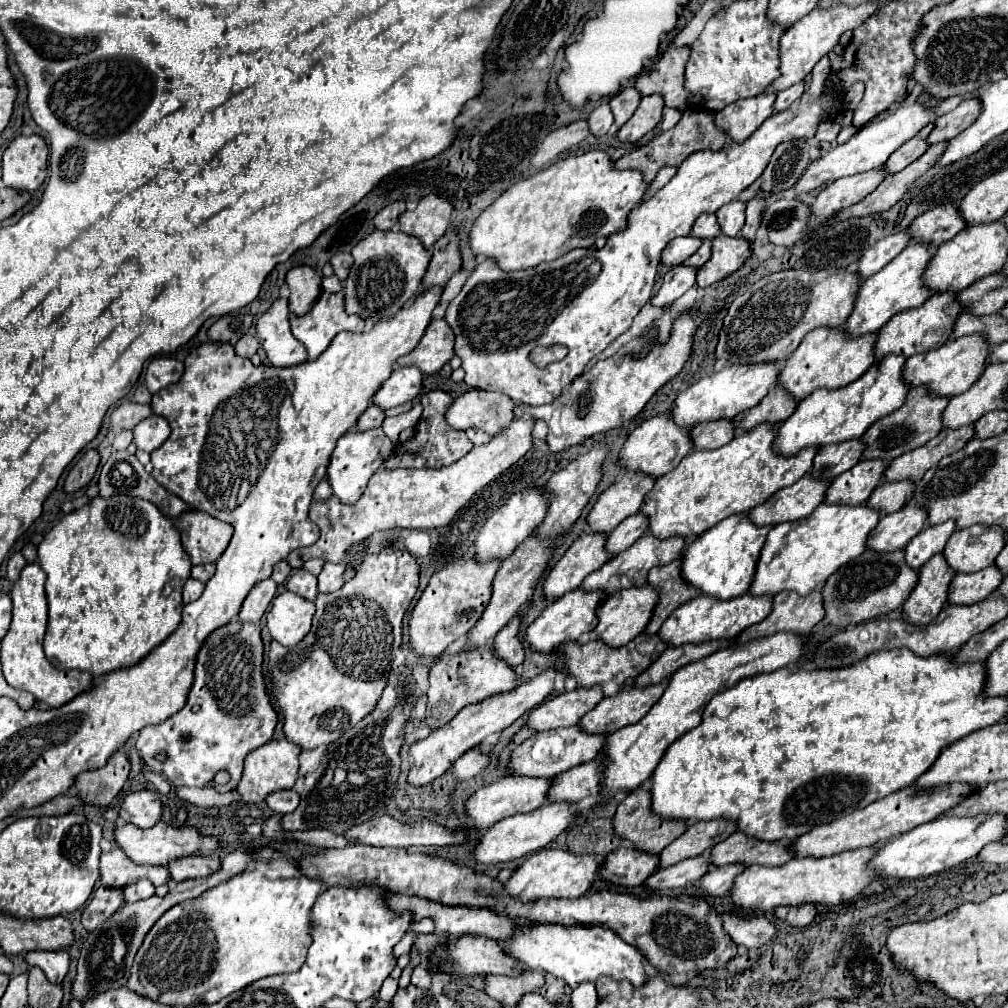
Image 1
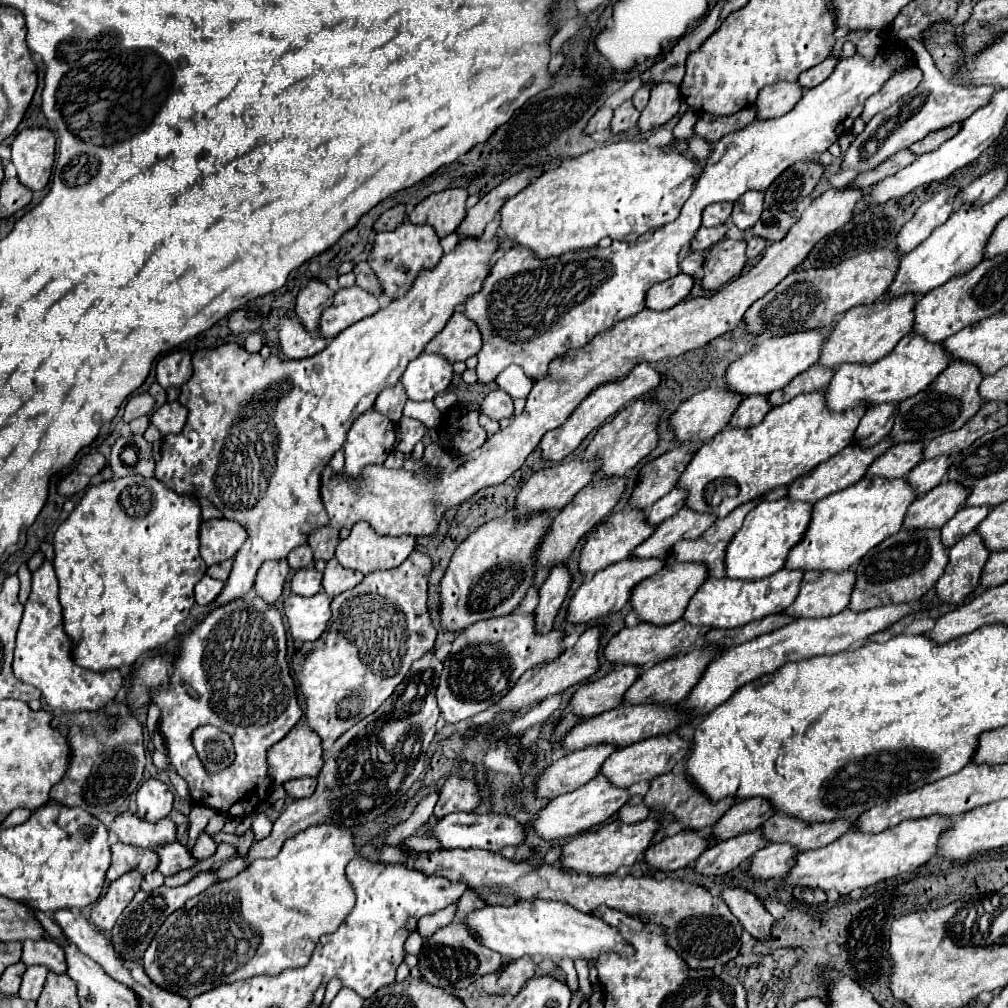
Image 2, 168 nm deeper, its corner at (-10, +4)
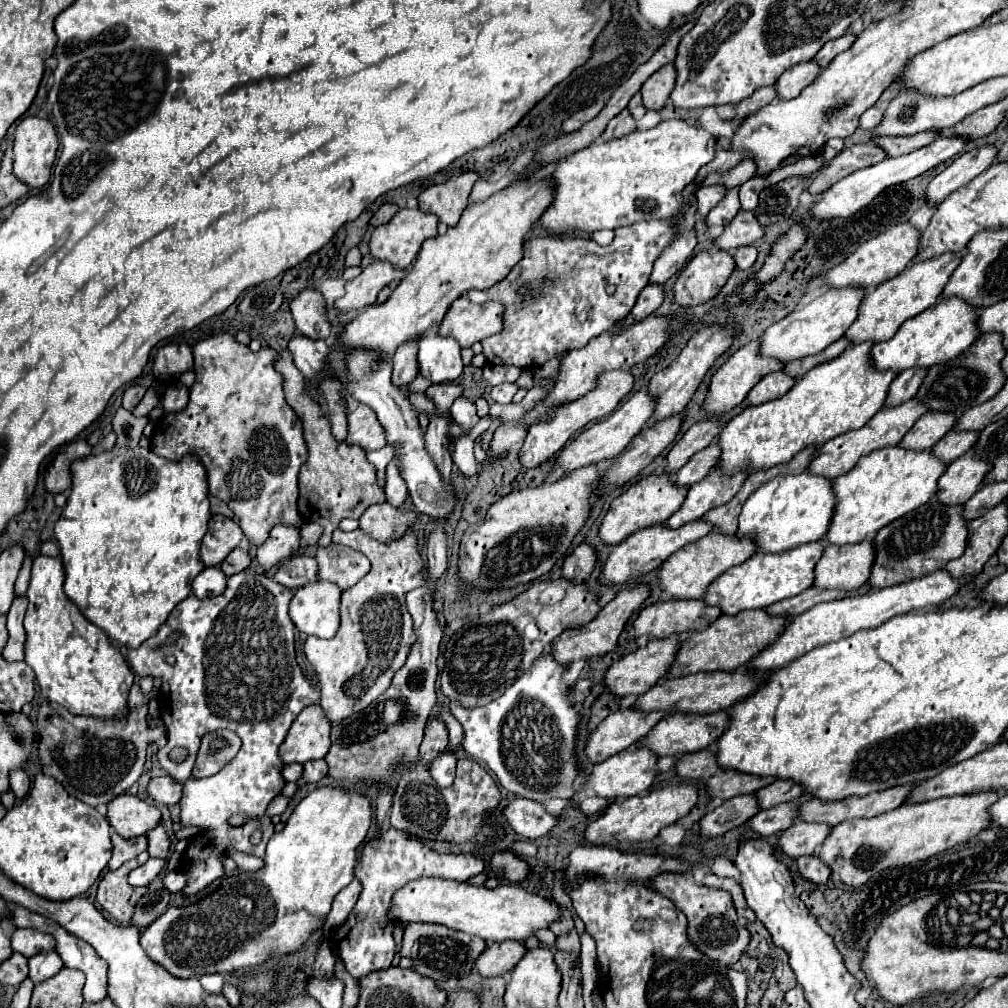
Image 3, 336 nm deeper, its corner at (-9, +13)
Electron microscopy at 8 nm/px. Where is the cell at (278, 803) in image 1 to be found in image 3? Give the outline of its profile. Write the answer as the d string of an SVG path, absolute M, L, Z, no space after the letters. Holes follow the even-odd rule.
M325 759L307 761L303 767L305 767L303 779L305 779L307 783L317 783L317 781L321 781L321 779L327 775L327 763L325 763Z

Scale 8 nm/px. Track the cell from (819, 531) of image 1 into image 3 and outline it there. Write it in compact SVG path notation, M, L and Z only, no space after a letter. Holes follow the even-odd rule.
M893 445L871 451L869 455L861 457L849 473L833 481L839 505L835 507L835 517L825 539L833 545L859 543L871 537L875 539L881 527L917 509L919 505L925 505L939 491L937 481L945 469L947 463L937 459L931 449L909 451L901 445Z

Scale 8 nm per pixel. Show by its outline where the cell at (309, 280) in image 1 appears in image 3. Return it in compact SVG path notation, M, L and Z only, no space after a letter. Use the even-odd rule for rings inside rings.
M305 289L291 303L291 313L295 327L301 335L309 339L327 339L331 337L331 325L327 321L325 299L319 291Z

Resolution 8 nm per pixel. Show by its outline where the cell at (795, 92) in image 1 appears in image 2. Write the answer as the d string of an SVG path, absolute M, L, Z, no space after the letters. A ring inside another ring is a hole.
M826 58L824 62L820 62L820 64L816 64L816 66L808 68L806 72L802 72L802 74L800 74L800 78L798 78L798 82L800 82L802 90L806 92L806 90L810 90L810 88L814 88L814 86L822 84L822 82L832 74L834 66L836 66L836 60L834 60L834 58Z

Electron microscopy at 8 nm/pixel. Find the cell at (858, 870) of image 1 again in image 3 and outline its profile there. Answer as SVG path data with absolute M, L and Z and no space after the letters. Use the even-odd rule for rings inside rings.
M979 791L923 803L907 803L871 819L845 819L833 827L817 855L841 877L845 885L861 887L877 871L923 861L973 839L979 831L991 825L989 807L997 799L997 791Z

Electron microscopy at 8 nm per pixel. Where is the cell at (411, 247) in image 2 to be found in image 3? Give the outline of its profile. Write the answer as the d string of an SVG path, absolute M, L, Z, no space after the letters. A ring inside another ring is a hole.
M385 203L379 207L379 211L371 217L371 225L377 227L371 235L371 241L369 241L369 249L371 249L371 255L375 259L381 259L381 261L389 261L401 269L409 267L413 263L413 259L417 257L419 249L421 249L421 243L429 237L435 237L437 235L437 217L431 215L431 213L423 213L421 209L399 209L397 205L391 205L391 203Z

